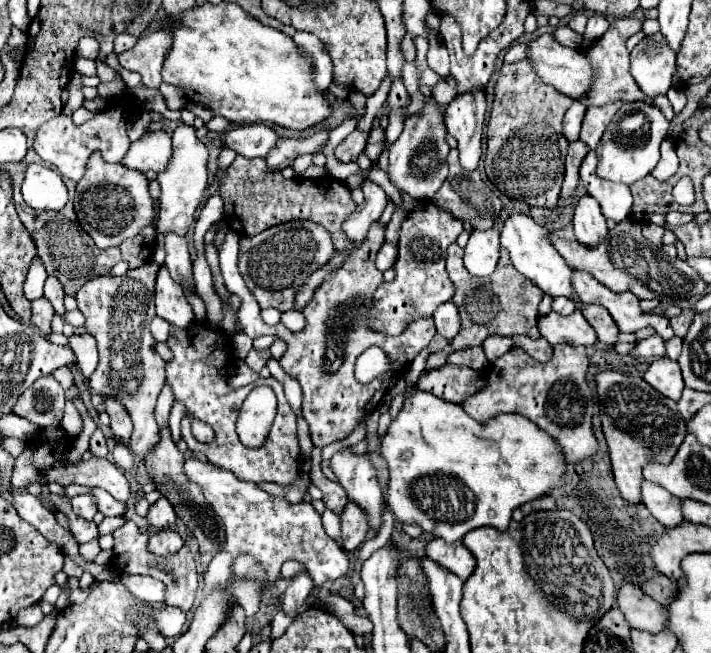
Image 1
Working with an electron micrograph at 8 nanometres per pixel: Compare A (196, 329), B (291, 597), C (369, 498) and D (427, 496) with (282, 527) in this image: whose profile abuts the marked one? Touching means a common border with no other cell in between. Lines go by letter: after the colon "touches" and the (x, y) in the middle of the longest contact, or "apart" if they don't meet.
A: touches (233, 473)
B: touches (311, 578)
C: apart
D: apart

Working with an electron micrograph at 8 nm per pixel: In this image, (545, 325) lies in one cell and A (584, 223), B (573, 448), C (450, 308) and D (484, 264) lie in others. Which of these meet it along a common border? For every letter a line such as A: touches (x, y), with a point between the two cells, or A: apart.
A: apart
B: touches (570, 344)
C: apart
D: apart

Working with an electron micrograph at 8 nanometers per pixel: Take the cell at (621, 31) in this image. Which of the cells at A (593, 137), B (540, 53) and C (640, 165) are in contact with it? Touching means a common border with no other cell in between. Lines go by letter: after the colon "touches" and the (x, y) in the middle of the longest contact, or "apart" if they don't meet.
A: touches (605, 103)
B: touches (591, 70)
C: touches (637, 100)

